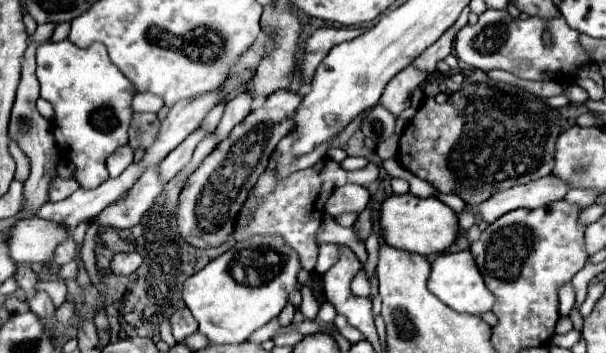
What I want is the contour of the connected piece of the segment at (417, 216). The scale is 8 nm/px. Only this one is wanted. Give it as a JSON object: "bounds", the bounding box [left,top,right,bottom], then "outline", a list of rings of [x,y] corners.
{"bounds":[381,193,459,255],"outline":[[[411,193],[405,195],[391,195],[381,205],[381,229],[383,237],[389,245],[405,251],[413,251],[419,255],[431,255],[431,253],[443,253],[447,247],[451,247],[459,233],[459,219],[457,213],[441,203],[437,197],[415,197]]]}

